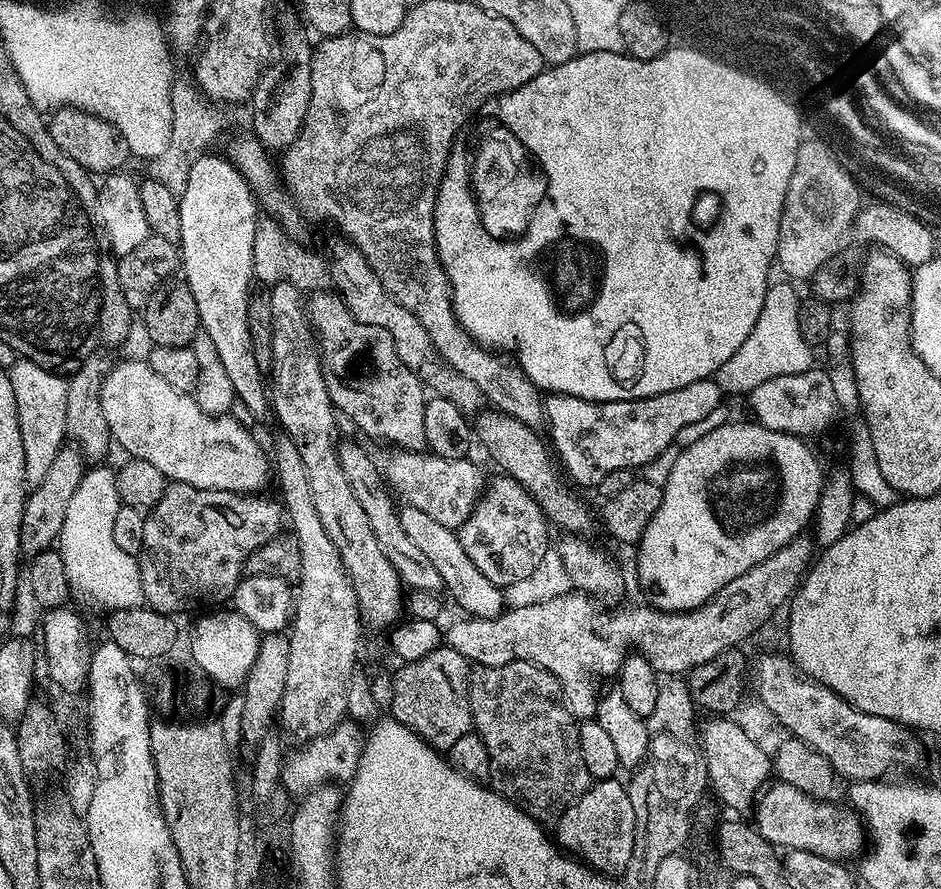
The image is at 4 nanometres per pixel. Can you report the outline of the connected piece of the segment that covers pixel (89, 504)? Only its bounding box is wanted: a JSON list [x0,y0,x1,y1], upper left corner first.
[58,466,144,613]

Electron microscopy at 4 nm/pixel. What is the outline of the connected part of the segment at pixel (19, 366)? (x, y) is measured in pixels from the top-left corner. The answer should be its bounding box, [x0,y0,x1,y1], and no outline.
[7,358,68,489]

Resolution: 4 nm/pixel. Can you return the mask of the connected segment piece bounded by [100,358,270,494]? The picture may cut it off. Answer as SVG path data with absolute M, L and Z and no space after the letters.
M147 359L124 360L117 363L104 377L100 387L102 415L113 441L128 451L129 457L150 462L162 470L164 479L178 484L189 484L202 490L256 494L270 484L270 460L260 444L232 417L232 414L208 415L201 410L187 392L179 392L154 374Z

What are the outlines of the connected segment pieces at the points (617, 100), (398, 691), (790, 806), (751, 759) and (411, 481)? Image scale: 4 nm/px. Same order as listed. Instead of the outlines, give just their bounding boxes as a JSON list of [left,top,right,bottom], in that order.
[[434,51,802,400],[391,646,472,750],[754,783,866,862],[698,718,773,814],[382,450,486,530]]

